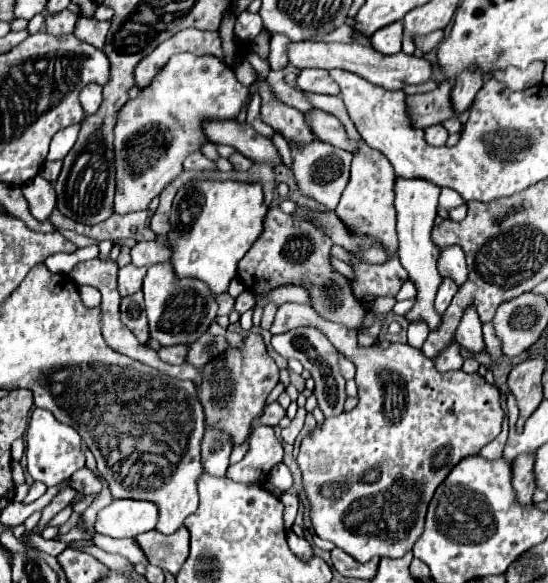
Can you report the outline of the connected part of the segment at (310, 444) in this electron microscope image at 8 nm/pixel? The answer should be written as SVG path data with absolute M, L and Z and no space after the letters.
M279 305L269 331L275 335L299 325L321 329L335 349L355 363L355 381L359 385L359 403L353 411L325 417L323 425L317 425L301 441L297 463L301 467L303 489L311 505L311 525L321 539L335 543L361 563L371 557L397 559L411 551L413 543L419 539L429 499L445 475L449 475L449 471L465 455L479 453L483 445L501 433L505 413L499 403L499 389L479 373L465 373L463 369L439 373L421 349L407 343L391 343L389 349L381 349L377 345L359 347L355 343L355 331L323 319L309 305Z

